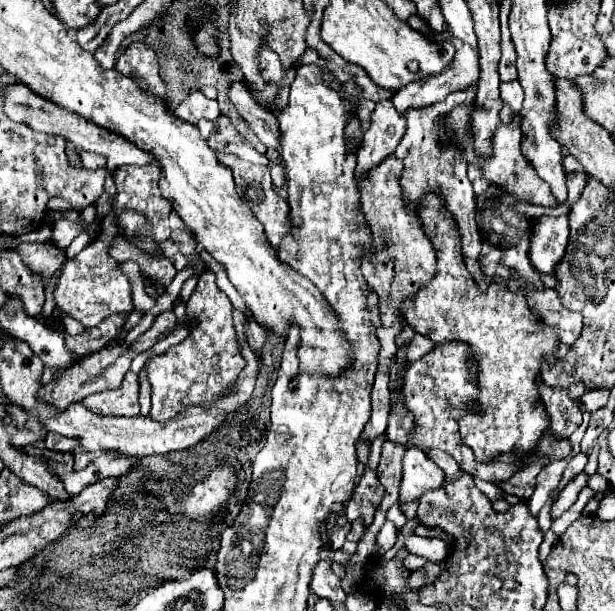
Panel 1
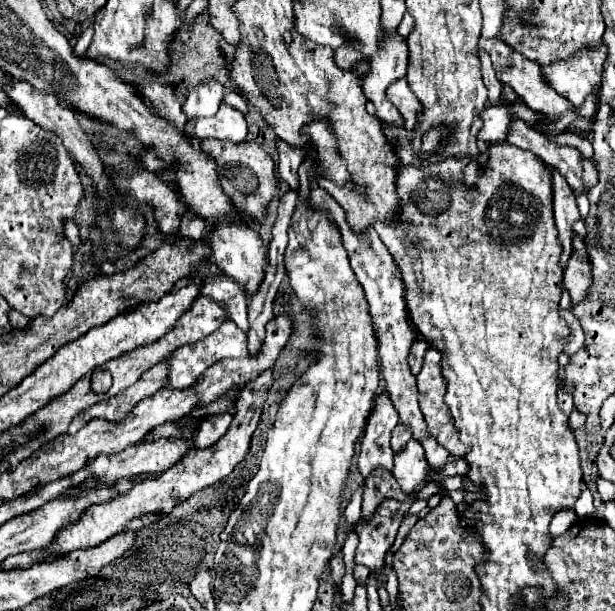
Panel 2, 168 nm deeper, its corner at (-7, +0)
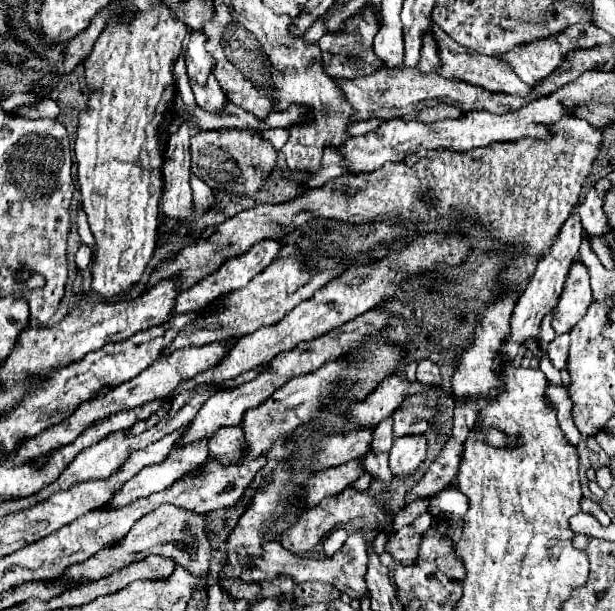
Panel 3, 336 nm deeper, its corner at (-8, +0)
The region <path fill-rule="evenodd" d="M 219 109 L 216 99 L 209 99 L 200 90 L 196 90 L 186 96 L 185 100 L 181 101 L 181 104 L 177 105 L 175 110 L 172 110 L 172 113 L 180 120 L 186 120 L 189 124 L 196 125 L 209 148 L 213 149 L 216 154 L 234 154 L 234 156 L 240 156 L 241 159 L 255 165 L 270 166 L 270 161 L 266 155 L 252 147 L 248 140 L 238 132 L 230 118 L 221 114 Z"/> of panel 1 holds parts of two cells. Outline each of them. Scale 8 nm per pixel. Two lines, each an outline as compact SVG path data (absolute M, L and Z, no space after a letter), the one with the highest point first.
M200 90L189 94L181 104L177 105L172 113L180 120L186 120L189 124L197 125L199 120L216 120L220 116L217 100L209 99Z
M220 113L216 120L199 120L197 128L204 140L216 154L234 154L255 165L270 166L265 154L242 136L228 116Z

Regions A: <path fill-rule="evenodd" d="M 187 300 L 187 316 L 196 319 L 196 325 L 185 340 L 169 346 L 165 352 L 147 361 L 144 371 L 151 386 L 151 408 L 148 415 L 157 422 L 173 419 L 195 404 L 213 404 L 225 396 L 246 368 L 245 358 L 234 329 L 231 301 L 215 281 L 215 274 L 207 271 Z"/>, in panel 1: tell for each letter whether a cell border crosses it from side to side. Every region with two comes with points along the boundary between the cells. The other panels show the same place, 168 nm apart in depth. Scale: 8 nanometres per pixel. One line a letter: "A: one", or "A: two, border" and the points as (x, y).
A: one

